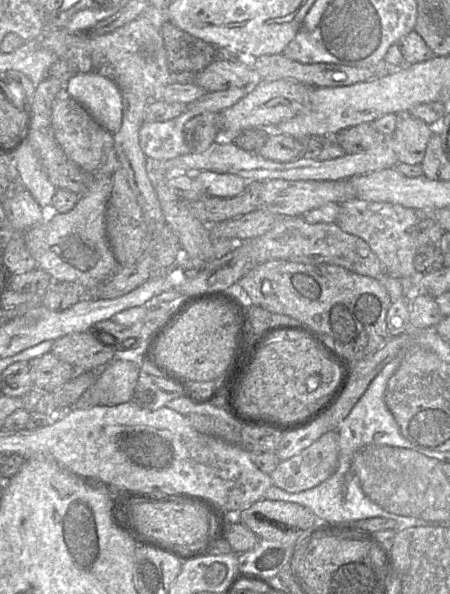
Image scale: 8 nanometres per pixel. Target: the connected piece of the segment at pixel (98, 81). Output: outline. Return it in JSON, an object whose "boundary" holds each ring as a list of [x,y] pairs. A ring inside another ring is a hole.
{"boundary":[[[76,73],[66,83],[68,94],[106,130],[116,133],[122,124],[122,95],[117,84],[95,73]]]}

